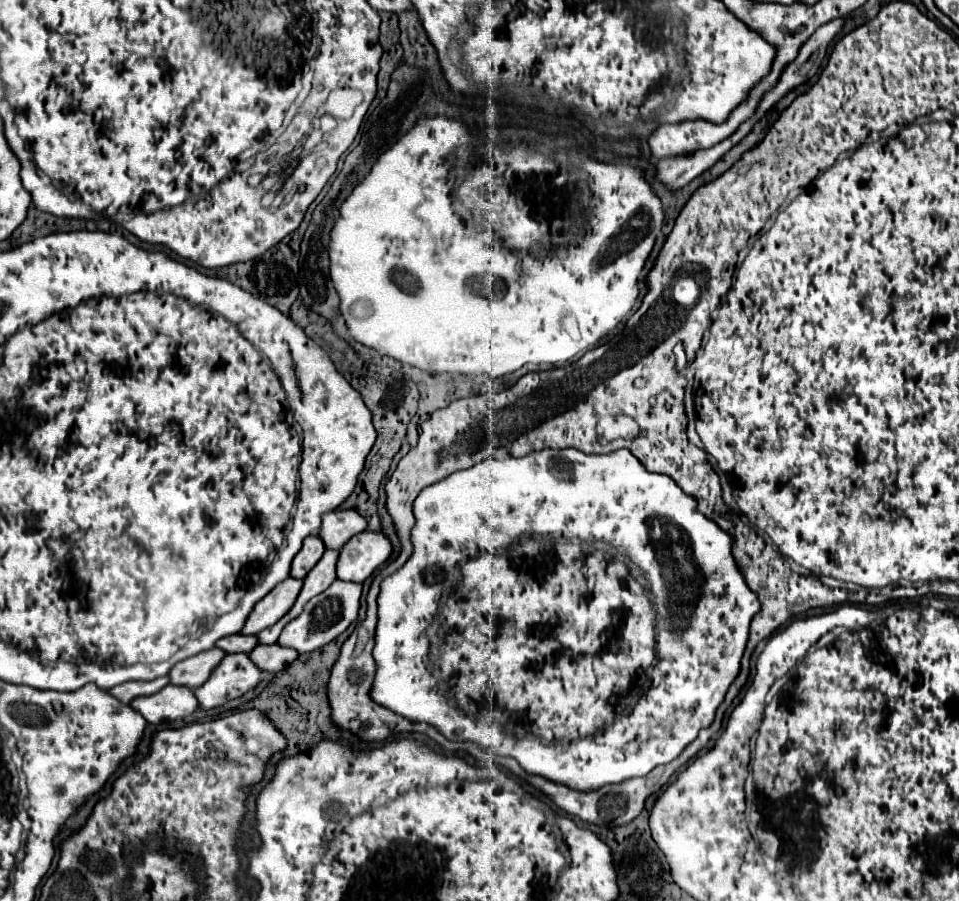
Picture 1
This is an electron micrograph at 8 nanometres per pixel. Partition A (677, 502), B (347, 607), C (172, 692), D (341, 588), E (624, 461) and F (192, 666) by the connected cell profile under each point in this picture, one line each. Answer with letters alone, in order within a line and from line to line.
A E
B D
C
F

